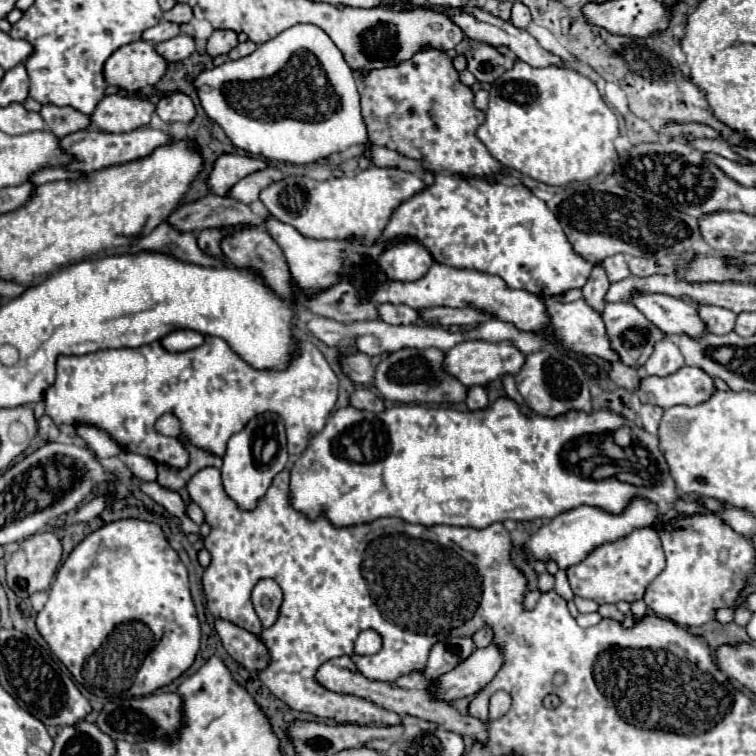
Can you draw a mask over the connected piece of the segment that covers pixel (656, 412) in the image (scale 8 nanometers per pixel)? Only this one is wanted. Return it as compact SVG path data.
M641 405L639 415L641 415L641 421L643 421L643 427L649 433L657 433L659 421L663 417L663 409L661 407L655 407L655 405Z

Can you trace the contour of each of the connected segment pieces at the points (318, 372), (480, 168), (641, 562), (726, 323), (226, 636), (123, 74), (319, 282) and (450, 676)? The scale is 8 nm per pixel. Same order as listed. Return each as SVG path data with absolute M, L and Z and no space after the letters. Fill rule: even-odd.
M205 337L205 343L183 351L183 353L169 353L161 347L159 341L141 345L141 347L123 347L123 349L105 349L87 353L81 357L69 357L61 355L57 357L57 379L55 383L45 391L45 413L55 421L55 425L71 423L71 425L93 425L97 429L103 429L109 433L109 437L125 451L139 453L143 457L149 457L157 463L167 463L175 469L183 469L189 461L185 443L181 439L171 439L165 435L159 435L155 431L155 421L163 413L173 413L181 423L181 435L201 449L207 449L219 457L223 457L227 441L233 433L239 433L243 425L257 413L273 411L283 417L285 431L287 431L287 443L289 443L289 455L291 459L297 459L303 449L307 447L309 439L319 433L331 415L335 401L337 401L337 375L321 355L321 351L305 341L297 341L297 353L289 361L289 365L283 371L277 369L255 369L249 363L245 363L221 337Z
M425 47L417 51L409 61L373 69L373 71L357 71L357 87L361 93L361 115L367 127L367 137L375 145L383 145L393 149L409 159L419 161L431 173L457 173L457 175L475 175L475 177L503 177L503 165L489 155L485 145L477 139L475 131L485 121L485 113L473 105L471 87L459 81L459 73L453 67L453 59L433 47Z
M653 527L635 529L631 535L605 543L591 551L579 565L571 565L567 569L569 583L575 595L585 599L593 599L595 603L617 603L617 601L639 601L643 599L643 589L663 571L665 557L663 547L659 545L659 535Z
M703 305L699 307L699 315L707 325L709 333L715 335L725 335L731 333L735 327L735 319L737 315L725 307L715 307L715 305Z
M225 619L215 621L215 631L225 651L245 669L263 671L269 665L269 651L265 643L251 631L245 631Z
M143 39L119 47L103 67L105 81L127 91L141 91L155 85L167 69L167 61Z
M269 215L265 219L265 229L267 233L279 243L279 247L283 249L285 257L287 257L287 263L289 263L289 269L291 269L291 275L295 279L295 283L299 285L299 289L305 293L305 295L313 295L313 293L319 293L319 289L327 289L331 285L335 285L335 281L341 281L347 271L345 267L349 265L359 265L365 257L369 259L377 259L379 253L383 253L383 249L389 243L381 243L377 241L375 245L371 247L365 247L361 243L351 243L351 241L317 241L317 239L307 239L303 237L295 227L287 225L287 223L281 223L279 219L275 219L273 215Z
M495 645L473 651L449 673L433 681L431 695L439 701L453 701L459 697L473 697L487 685L503 665L503 655Z

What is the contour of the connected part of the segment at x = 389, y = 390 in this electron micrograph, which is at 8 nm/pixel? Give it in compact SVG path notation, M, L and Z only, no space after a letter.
M401 349L391 353L375 367L373 385L383 393L383 399L401 403L459 403L467 397L467 387L443 371L443 351L439 349Z

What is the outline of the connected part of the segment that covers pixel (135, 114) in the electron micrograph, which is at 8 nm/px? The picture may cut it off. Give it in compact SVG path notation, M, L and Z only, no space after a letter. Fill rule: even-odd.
M107 95L103 97L95 111L91 113L91 127L107 131L107 133L121 133L133 131L149 123L155 105L149 101L139 101L135 97L121 97L121 95Z

